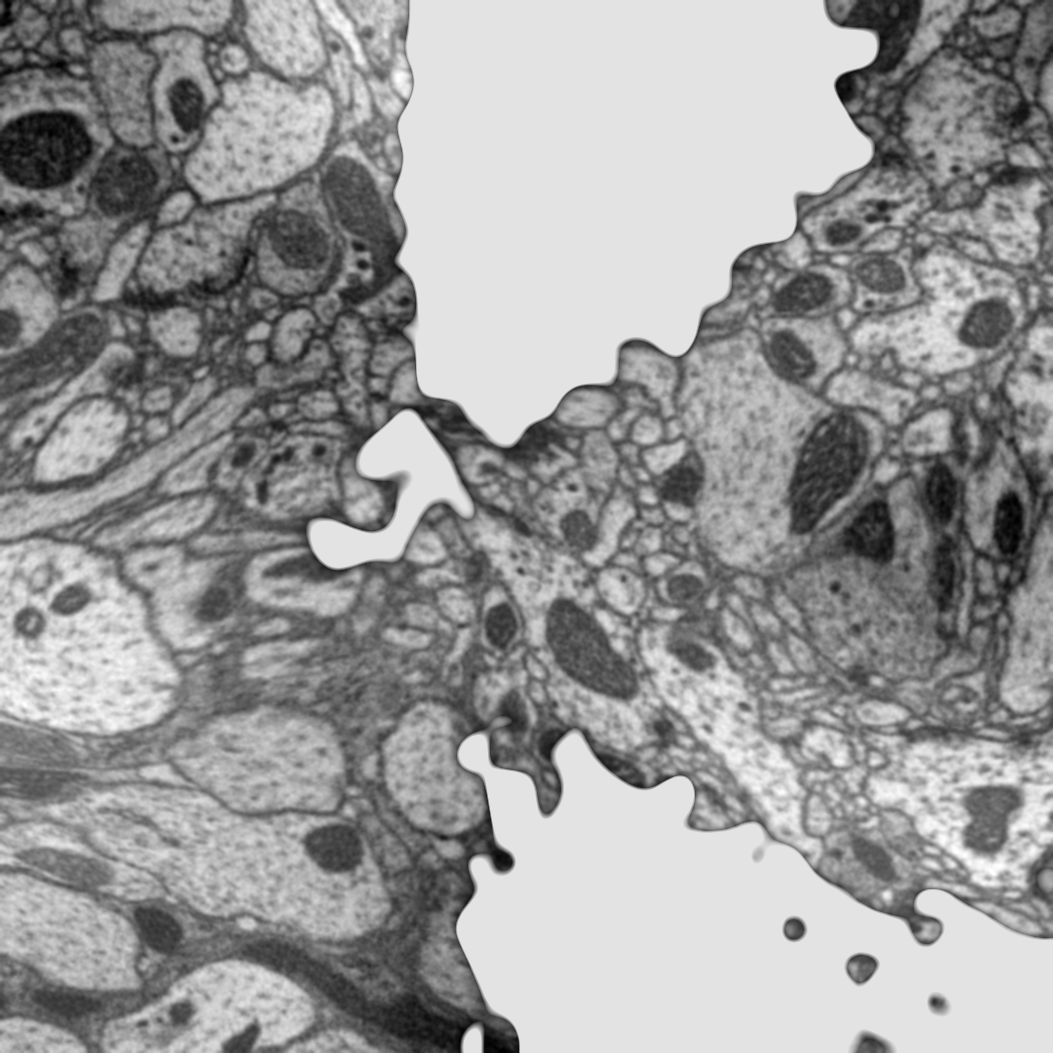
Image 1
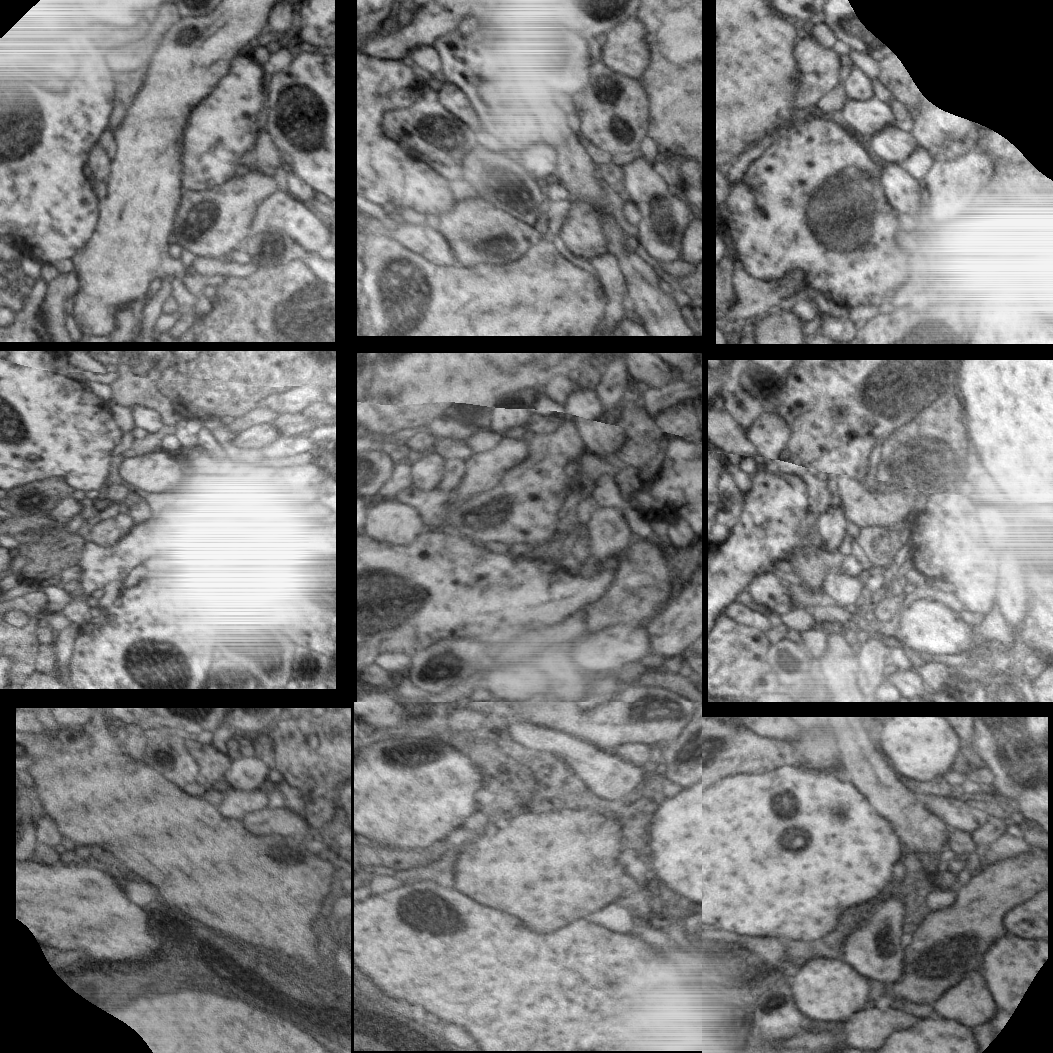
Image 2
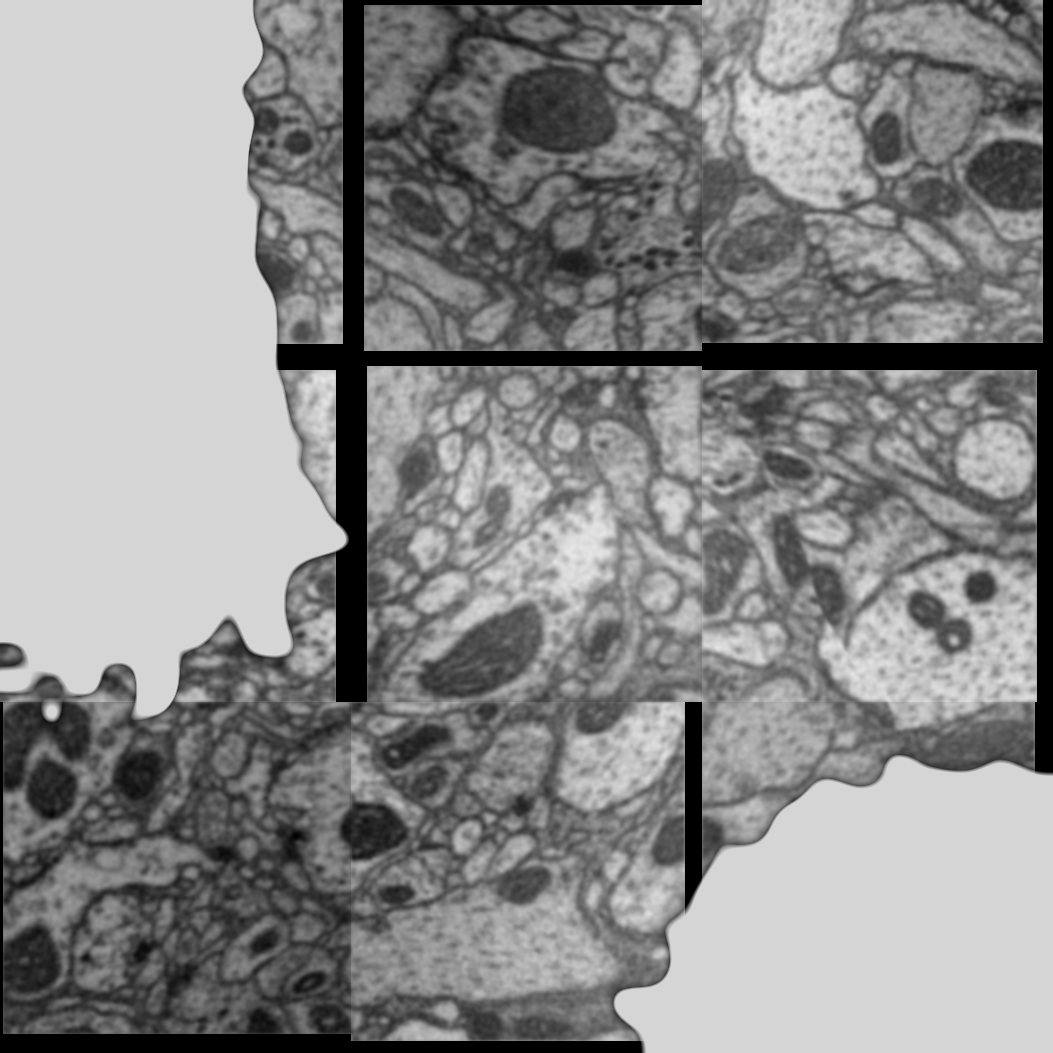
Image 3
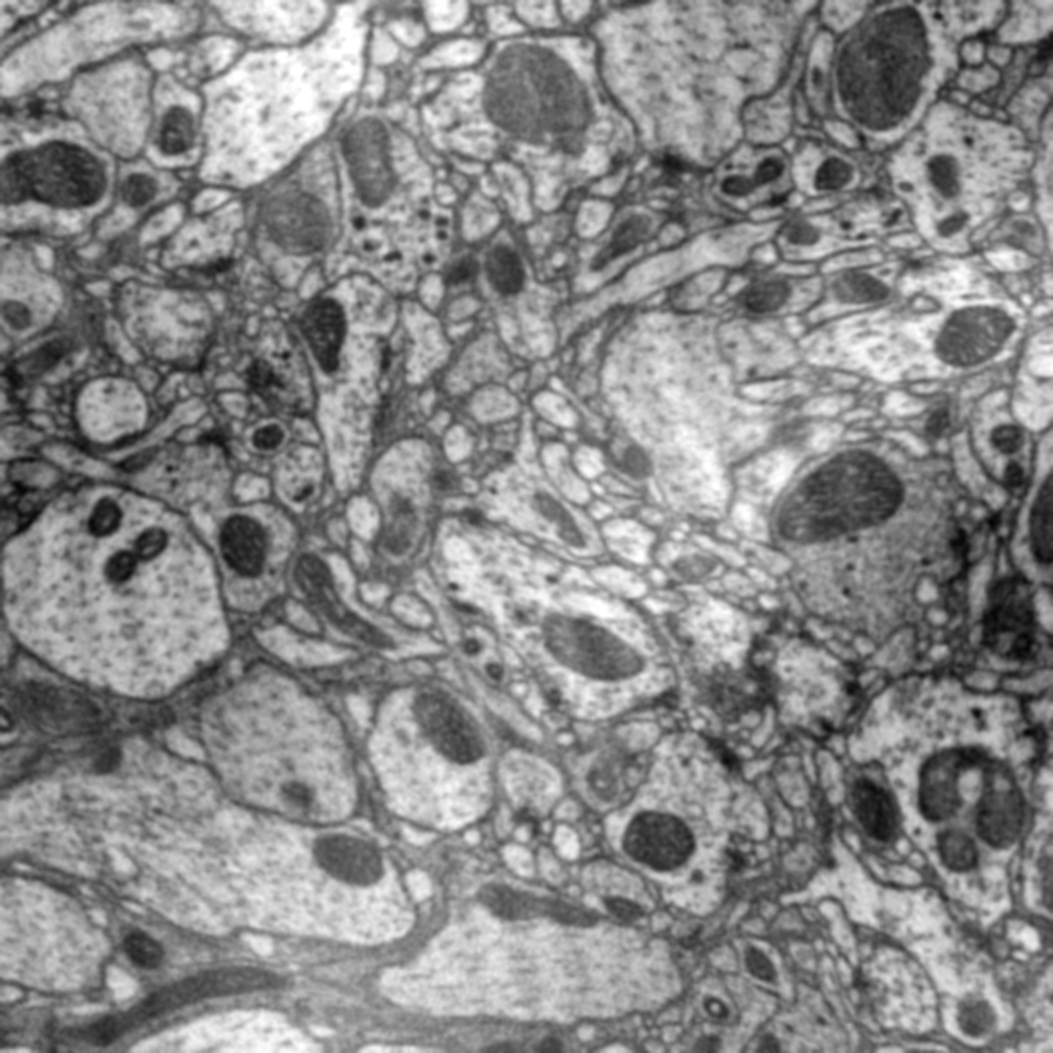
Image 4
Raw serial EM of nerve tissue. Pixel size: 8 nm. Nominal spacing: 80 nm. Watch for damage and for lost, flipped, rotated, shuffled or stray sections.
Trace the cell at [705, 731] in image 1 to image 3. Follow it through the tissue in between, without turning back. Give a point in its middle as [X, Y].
[252, 784]

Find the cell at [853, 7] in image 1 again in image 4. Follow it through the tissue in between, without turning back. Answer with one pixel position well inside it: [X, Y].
[840, 10]

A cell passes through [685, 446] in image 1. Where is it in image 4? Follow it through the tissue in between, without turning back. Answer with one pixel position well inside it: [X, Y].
[589, 462]

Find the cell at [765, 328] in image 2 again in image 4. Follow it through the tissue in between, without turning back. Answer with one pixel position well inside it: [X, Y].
[479, 219]

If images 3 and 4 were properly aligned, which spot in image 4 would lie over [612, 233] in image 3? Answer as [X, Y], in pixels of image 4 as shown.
[441, 229]

